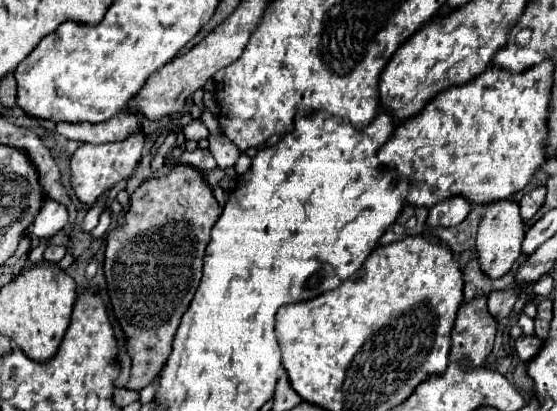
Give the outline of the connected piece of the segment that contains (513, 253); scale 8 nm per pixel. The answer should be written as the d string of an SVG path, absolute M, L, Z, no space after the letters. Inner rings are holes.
M506 199L506 201L498 201L498 205L486 205L484 217L478 227L478 239L476 239L480 269L486 277L500 279L512 269L512 263L520 257L520 245L522 245L524 233L526 233L526 227L520 221L518 203Z

